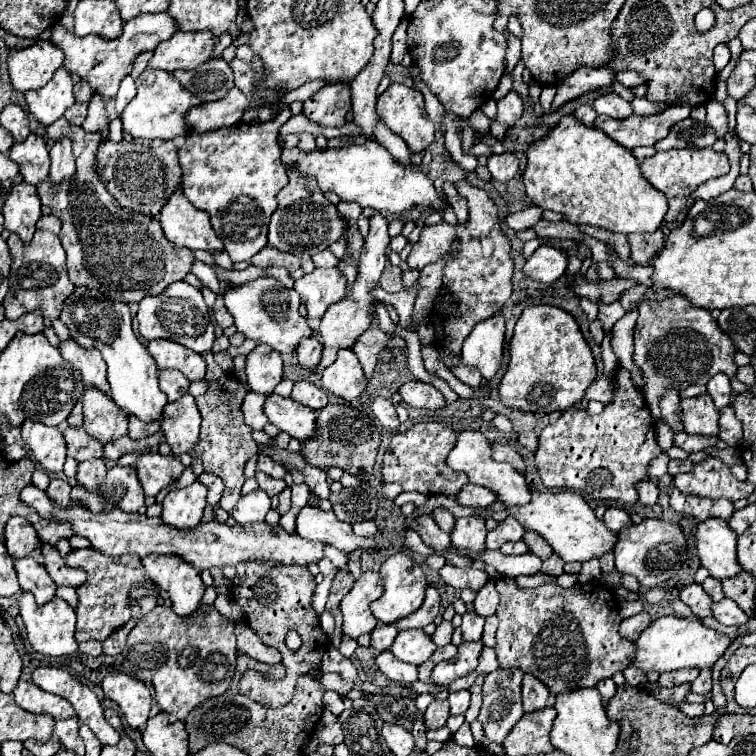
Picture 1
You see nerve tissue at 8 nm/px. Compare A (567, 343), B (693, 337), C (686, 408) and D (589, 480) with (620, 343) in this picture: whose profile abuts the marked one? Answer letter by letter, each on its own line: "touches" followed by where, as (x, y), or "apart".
A: apart
B: touches (633, 353)
C: apart
D: touches (632, 378)

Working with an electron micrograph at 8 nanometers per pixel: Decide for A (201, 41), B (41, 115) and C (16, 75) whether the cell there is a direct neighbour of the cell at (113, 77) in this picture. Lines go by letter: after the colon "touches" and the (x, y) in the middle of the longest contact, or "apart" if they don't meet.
A: touches (165, 39)
B: touches (66, 70)
C: touches (59, 49)

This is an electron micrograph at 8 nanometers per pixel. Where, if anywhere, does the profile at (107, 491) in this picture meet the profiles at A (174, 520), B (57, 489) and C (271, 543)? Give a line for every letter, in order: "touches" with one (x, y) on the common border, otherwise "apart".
A: apart
B: touches (70, 495)
C: touches (104, 510)

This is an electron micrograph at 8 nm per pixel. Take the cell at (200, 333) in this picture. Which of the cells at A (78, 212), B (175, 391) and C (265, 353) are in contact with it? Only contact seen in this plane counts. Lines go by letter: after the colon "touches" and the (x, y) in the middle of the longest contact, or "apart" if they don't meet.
A: touches (160, 291)
B: apart
C: apart

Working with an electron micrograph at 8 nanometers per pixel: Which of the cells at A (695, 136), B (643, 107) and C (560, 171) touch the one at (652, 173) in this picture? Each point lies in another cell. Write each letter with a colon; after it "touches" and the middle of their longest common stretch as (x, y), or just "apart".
A: touches (672, 148)
B: apart
C: touches (655, 189)

